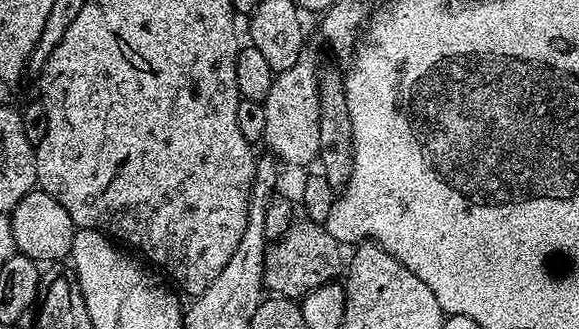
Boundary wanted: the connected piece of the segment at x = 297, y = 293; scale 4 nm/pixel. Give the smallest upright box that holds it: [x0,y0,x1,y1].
[265,221,342,301]

